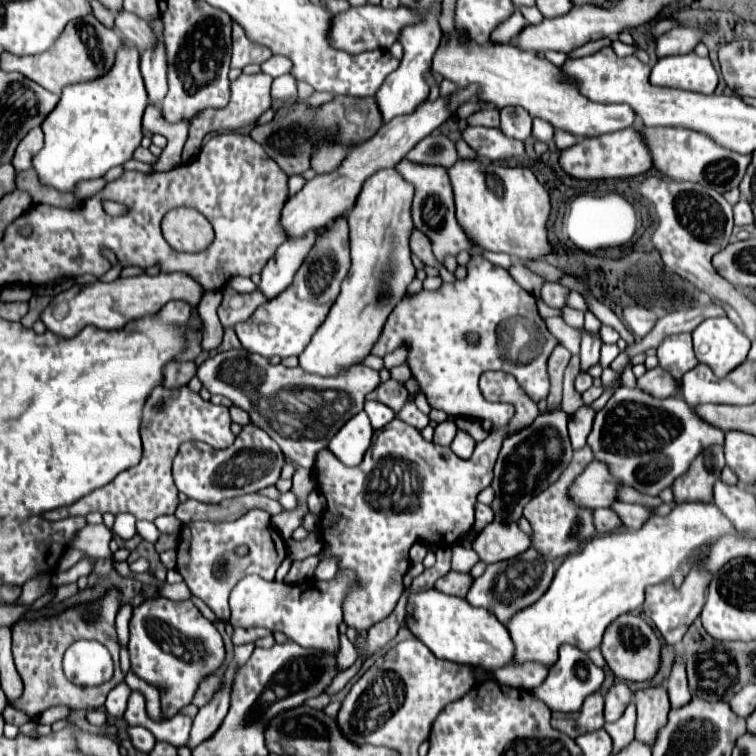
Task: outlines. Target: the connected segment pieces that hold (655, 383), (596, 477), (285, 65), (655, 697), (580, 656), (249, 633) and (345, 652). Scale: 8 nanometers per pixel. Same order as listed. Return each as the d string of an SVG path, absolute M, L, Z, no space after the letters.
M655 367L655 369L649 369L643 377L637 379L637 387L647 391L647 393L653 393L655 397L669 397L669 395L675 395L677 389L679 389L679 381L675 381L665 369L661 367Z
M591 461L579 477L575 477L573 485L569 487L569 501L577 507L597 509L609 507L615 501L619 483L609 477L609 471L599 461Z
M273 55L265 63L261 63L261 71L267 73L267 75L271 75L273 78L285 75L285 73L291 73L291 68L292 62L287 57L283 57L283 55Z
M647 687L633 695L633 701L637 705L637 729L635 737L637 741L645 745L655 745L657 733L667 723L669 715L669 699L665 693L665 687Z
M561 645L559 649L559 659L555 665L551 665L547 679L533 689L535 697L541 699L551 711L579 711L583 705L583 699L591 693L595 693L603 683L603 669L599 669L585 651L581 651L575 645Z
M235 627L233 629L233 635L231 635L231 641L233 645L243 645L243 643L249 643L249 641L257 641L259 637L263 635L269 635L267 629L259 629L259 627L251 627L251 629L243 629L243 627Z
M346 634L340 635L340 650L337 655L337 668L340 671L348 669L357 660L357 652Z

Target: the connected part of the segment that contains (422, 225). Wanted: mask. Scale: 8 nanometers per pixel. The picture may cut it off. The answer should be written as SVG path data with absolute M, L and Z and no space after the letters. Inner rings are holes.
M401 161L397 163L399 173L415 185L415 197L413 197L413 223L415 227L425 233L431 241L433 255L435 259L443 265L447 255L457 257L461 251L469 251L475 243L469 239L469 235L461 229L457 217L455 217L455 207L451 201L451 183L447 177L445 167L429 167L429 165L417 165L411 161Z

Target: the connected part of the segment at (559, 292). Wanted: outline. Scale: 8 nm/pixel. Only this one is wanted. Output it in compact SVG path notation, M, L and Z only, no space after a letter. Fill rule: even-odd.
M545 283L541 287L541 299L549 305L549 307L555 307L555 309L561 309L565 305L565 295L567 295L567 289L557 285L557 283Z

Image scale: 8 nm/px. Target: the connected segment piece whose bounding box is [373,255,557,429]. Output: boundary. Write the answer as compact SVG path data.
M473 255L463 281L441 285L437 291L423 289L413 297L403 297L397 309L389 315L373 355L383 357L407 343L407 363L431 407L453 417L491 419L493 429L503 429L513 419L513 405L487 401L479 391L481 373L503 369L505 373L515 375L527 395L539 403L549 395L551 381L547 359L557 345L545 325L515 325L515 331L519 333L513 335L511 325L503 325L511 319L543 321L537 313L535 297L521 289L509 271L489 263L481 255Z

